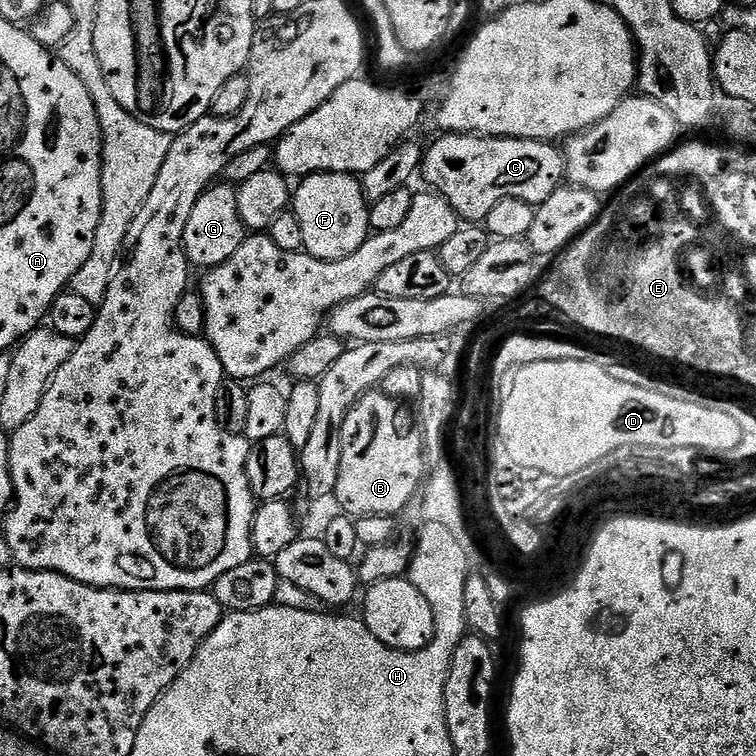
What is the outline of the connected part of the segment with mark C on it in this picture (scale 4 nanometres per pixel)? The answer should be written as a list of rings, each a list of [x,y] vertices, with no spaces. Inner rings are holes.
[[[454,132],[441,137],[427,145],[422,177],[431,191],[446,198],[461,221],[483,222],[491,208],[507,196],[539,206],[565,183],[564,153],[555,143],[470,132]]]

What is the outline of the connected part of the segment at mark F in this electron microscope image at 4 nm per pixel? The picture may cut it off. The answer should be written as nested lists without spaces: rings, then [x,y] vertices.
[[[315,172],[295,185],[290,196],[290,210],[298,218],[302,229],[304,251],[319,260],[350,258],[370,235],[368,209],[370,201],[364,197],[364,185],[355,175],[346,172]]]

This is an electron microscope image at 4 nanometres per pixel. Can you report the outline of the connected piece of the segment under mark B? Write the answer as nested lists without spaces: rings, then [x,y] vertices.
[[[373,390],[361,396],[344,417],[340,429],[342,458],[334,493],[343,515],[395,517],[421,491],[426,476],[424,437],[413,413],[411,416],[404,408],[401,401]]]

